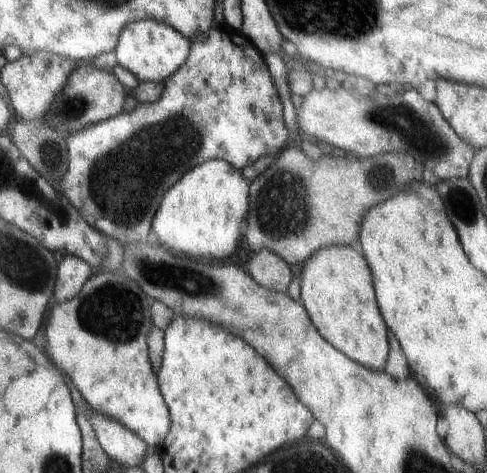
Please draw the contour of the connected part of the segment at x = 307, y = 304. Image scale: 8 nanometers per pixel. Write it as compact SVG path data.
M326 246L312 254L302 266L300 276L301 300L300 303L309 314L314 328L327 340L336 350L339 350L351 358L360 366L366 366L370 370L384 371L389 353L387 342L387 324L380 314L376 302L373 278L370 267L363 257L353 247Z

